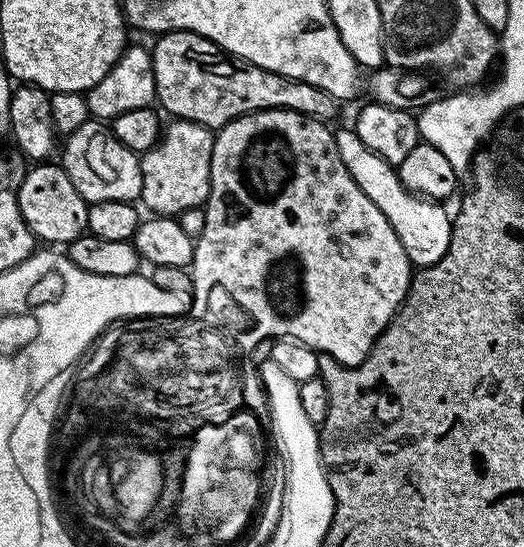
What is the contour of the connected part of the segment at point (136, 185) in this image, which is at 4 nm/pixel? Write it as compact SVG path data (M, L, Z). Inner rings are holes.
M89 121L82 129L74 129L72 135L63 140L64 172L74 181L74 189L82 193L88 204L98 201L136 201L142 189L142 169L140 155L132 151L113 133L111 126L104 121Z

